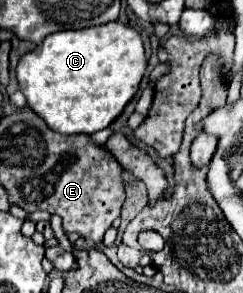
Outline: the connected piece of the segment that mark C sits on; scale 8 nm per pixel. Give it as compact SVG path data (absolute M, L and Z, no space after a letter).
M109 22L85 30L63 30L49 34L41 46L23 54L17 64L19 90L27 98L27 106L47 122L47 126L61 134L93 134L107 128L135 96L147 66L143 42L137 30L121 22Z

